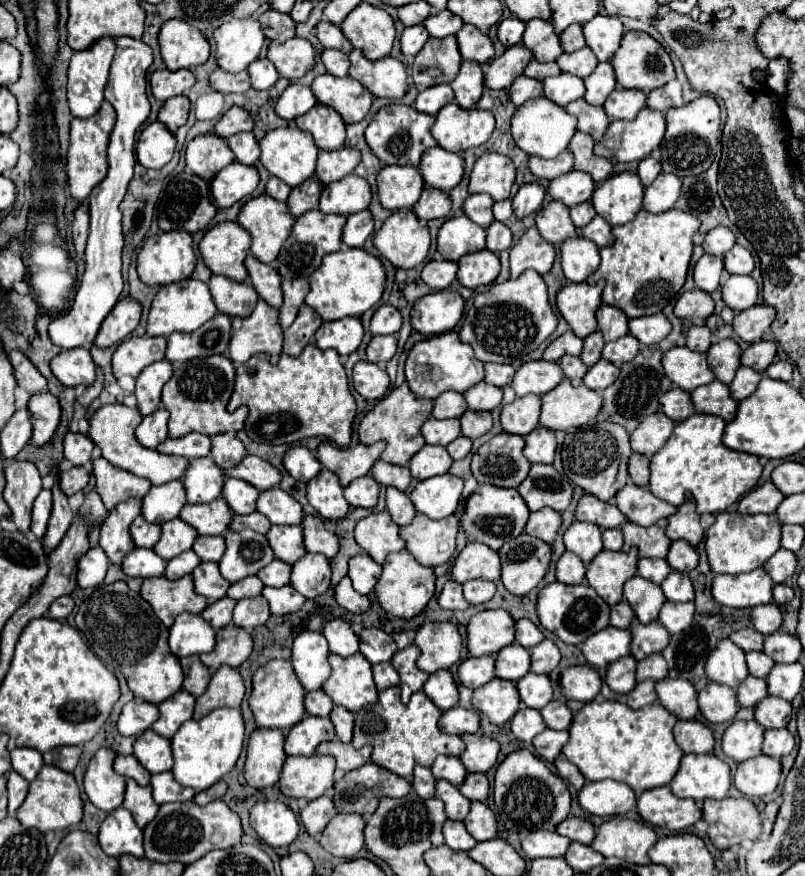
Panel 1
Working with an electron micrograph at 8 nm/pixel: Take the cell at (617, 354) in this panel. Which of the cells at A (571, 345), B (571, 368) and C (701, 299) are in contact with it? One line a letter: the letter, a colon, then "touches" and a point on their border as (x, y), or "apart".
A: apart
B: apart
C: apart

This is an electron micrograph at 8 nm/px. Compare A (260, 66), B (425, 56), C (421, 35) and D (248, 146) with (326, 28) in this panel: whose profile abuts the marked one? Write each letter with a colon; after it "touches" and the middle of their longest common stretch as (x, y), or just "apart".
A: apart
B: apart
C: apart
D: apart

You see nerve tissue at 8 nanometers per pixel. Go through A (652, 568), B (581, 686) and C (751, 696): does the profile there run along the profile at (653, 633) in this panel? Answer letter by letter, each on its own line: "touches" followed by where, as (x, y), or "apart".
A: apart
B: apart
C: apart

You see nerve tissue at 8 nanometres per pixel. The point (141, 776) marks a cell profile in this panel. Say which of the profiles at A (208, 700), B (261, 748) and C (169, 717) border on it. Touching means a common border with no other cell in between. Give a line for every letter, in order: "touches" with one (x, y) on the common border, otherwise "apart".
A: apart
B: apart
C: apart

